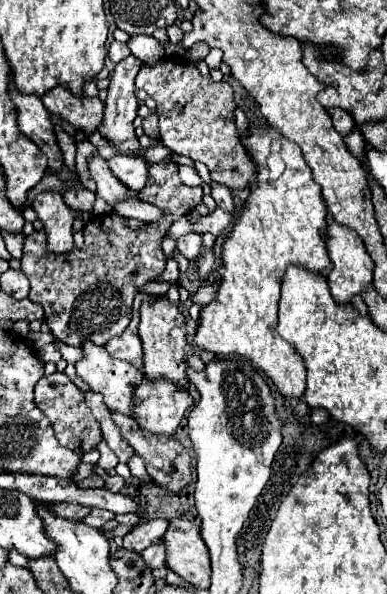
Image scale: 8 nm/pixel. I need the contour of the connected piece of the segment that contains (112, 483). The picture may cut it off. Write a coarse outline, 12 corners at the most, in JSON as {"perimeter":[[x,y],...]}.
{"perimeter":[[99,466],[95,467],[96,474],[105,481],[106,490],[119,493],[125,486],[121,476],[111,477]]}

